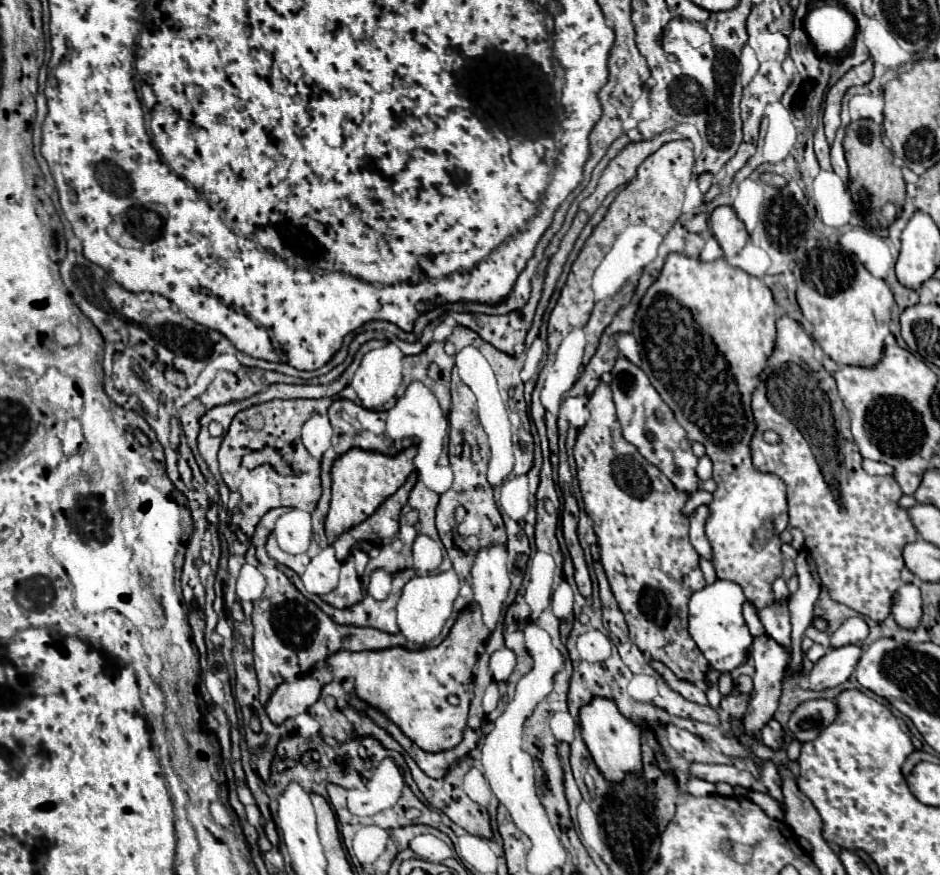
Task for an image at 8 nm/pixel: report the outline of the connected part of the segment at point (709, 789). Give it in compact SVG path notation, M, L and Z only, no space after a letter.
M693 777L689 781L689 793L693 793L693 795L713 795L715 793L715 785L707 783L707 781L699 779L699 777Z

